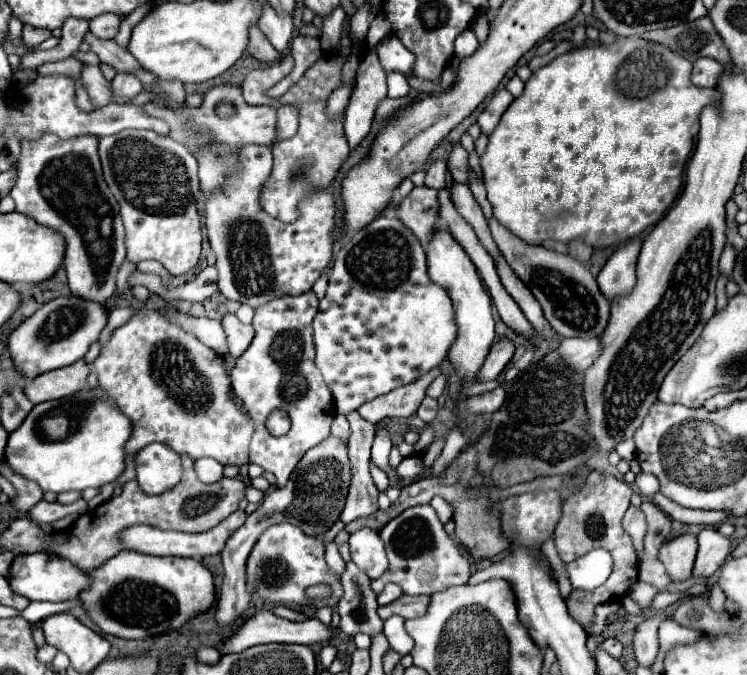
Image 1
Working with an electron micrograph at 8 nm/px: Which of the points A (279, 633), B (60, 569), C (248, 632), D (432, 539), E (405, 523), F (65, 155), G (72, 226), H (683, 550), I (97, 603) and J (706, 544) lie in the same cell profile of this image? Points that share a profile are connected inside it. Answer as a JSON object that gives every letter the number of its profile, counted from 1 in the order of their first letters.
{"A":1,"B":2,"C":1,"D":3,"E":3,"F":4,"G":4,"H":5,"I":6,"J":7}

